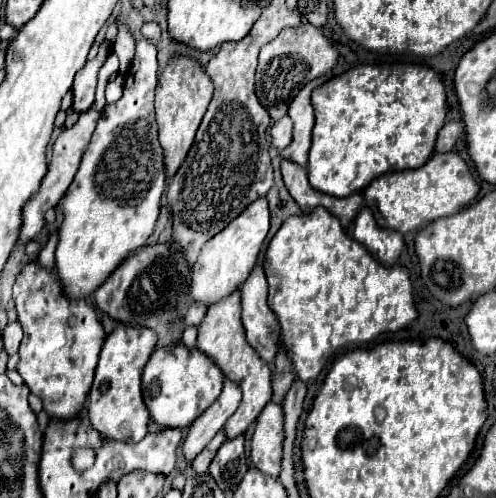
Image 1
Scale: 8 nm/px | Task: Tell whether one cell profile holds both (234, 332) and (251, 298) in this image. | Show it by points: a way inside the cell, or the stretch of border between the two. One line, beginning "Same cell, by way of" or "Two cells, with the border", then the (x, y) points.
Two cells, with the border (240, 286), (242, 298), (242, 323), (244, 329), (246, 330), (247, 342), (258, 352), (258, 355), (260, 355), (260, 357), (270, 365)

